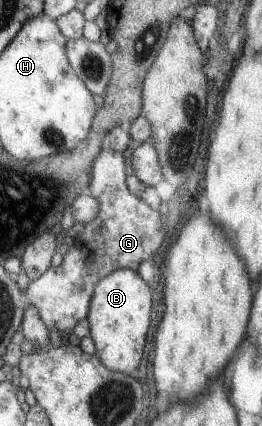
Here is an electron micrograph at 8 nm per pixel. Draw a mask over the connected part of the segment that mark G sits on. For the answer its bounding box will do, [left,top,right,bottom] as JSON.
[25,147,166,338]

